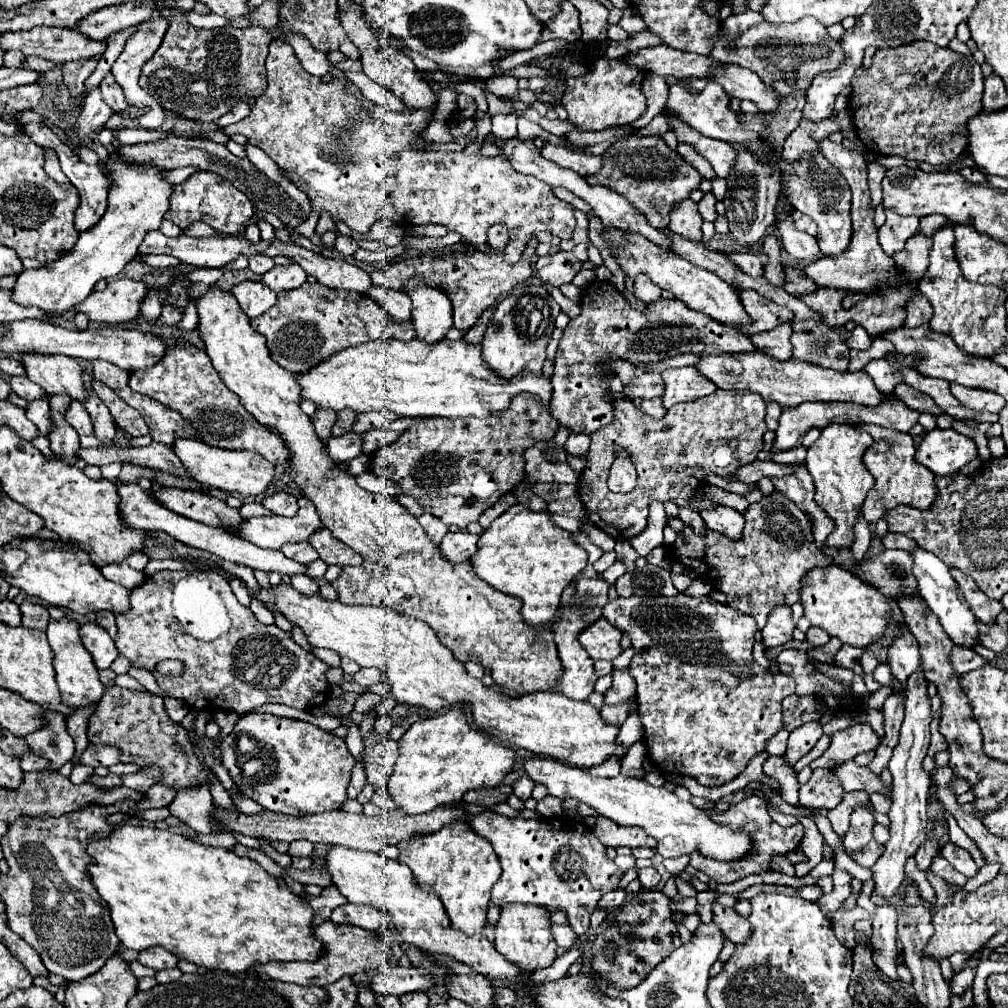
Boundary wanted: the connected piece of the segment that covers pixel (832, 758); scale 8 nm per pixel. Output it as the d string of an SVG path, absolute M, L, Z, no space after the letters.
M858 721L844 731L832 733L830 747L816 761L812 761L810 767L812 769L818 769L818 767L836 769L836 767L844 765L846 761L852 761L858 753L876 749L878 743L880 743L880 739L874 733L874 729L868 723Z

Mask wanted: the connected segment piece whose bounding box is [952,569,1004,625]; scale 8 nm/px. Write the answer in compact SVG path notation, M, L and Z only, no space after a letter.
M952 569L952 577L954 581L960 585L960 591L964 593L966 601L972 605L972 611L976 613L976 617L984 623L984 625L992 625L996 621L996 617L1000 615L1000 611L1004 609L1000 601L992 601L988 599L976 585L976 581L964 573L960 573L958 569Z

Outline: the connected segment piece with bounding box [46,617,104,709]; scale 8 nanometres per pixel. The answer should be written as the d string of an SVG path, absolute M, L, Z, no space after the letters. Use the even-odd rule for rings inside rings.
M64 617L60 621L50 619L48 629L46 629L48 643L54 651L54 669L56 669L56 681L58 681L60 693L62 693L62 701L76 709L90 705L92 701L98 701L104 693L104 685L98 679L98 669L92 661L92 655L82 645L78 629L80 629L80 623L74 619L68 619L68 617Z

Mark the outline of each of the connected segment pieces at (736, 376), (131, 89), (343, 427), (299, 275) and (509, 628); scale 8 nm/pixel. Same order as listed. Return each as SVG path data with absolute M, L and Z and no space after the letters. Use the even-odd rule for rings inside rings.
M752 351L752 353L722 353L722 355L702 355L702 361L696 365L704 377L716 383L720 389L748 389L762 395L764 403L778 403L780 407L798 407L806 401L852 401L858 405L876 407L886 399L896 395L884 395L876 389L868 373L838 373L832 369L820 369L804 361L788 359L784 363L772 361L772 357Z
M156 15L152 21L140 23L140 29L128 39L124 51L112 65L114 81L124 89L126 103L132 107L150 107L154 109L154 117L160 105L154 101L150 93L142 91L142 87L138 85L138 77L142 73L144 63L160 47L166 29L168 29L168 21L160 15Z
M352 409L338 411L338 421L336 421L336 425L332 427L332 435L338 437L338 435L344 435L344 433L352 431L354 421L356 421L356 411L352 411Z
M292 263L286 267L276 265L270 273L262 275L262 283L268 285L272 291L288 291L288 289L296 289L306 281L306 271L300 269L300 265Z
M220 289L208 291L204 297L198 299L198 315L200 323L198 329L202 333L202 341L206 345L206 353L218 371L224 385L240 397L240 403L244 409L264 427L274 429L292 451L290 461L290 477L300 487L306 499L310 499L318 515L322 519L322 525L332 531L332 535L340 541L344 541L348 547L358 551L364 557L364 565L346 566L338 581L334 581L334 587L338 591L338 601L346 605L376 605L376 607L388 607L398 613L404 613L408 617L420 619L428 623L442 645L446 645L452 655L458 661L474 661L480 663L484 669L490 669L492 679L502 689L514 691L514 695L528 695L536 691L554 691L560 675L562 675L562 661L558 657L558 649L554 643L554 637L550 631L544 631L542 625L528 625L522 615L522 601L504 595L498 589L492 589L486 581L482 581L474 571L470 561L462 563L450 563L442 557L440 547L436 541L432 541L426 531L420 527L418 519L410 515L394 497L368 493L356 483L356 477L348 473L348 469L338 469L336 461L328 457L326 443L320 441L320 437L314 431L314 425L310 417L300 409L300 383L292 373L278 367L276 361L272 361L268 347L264 345L264 337L256 333L250 325L250 319L242 313L240 305L236 305L232 293L224 293Z

